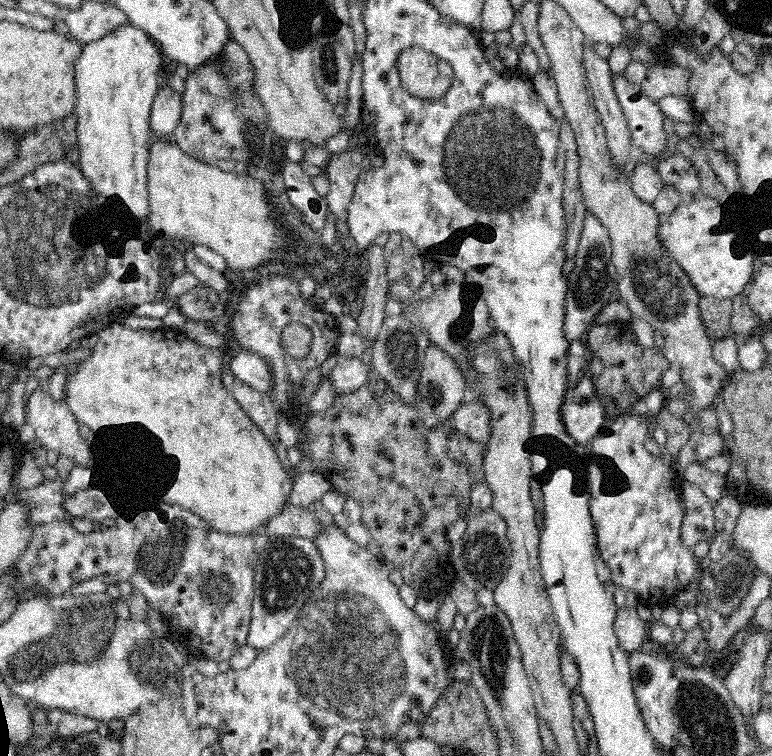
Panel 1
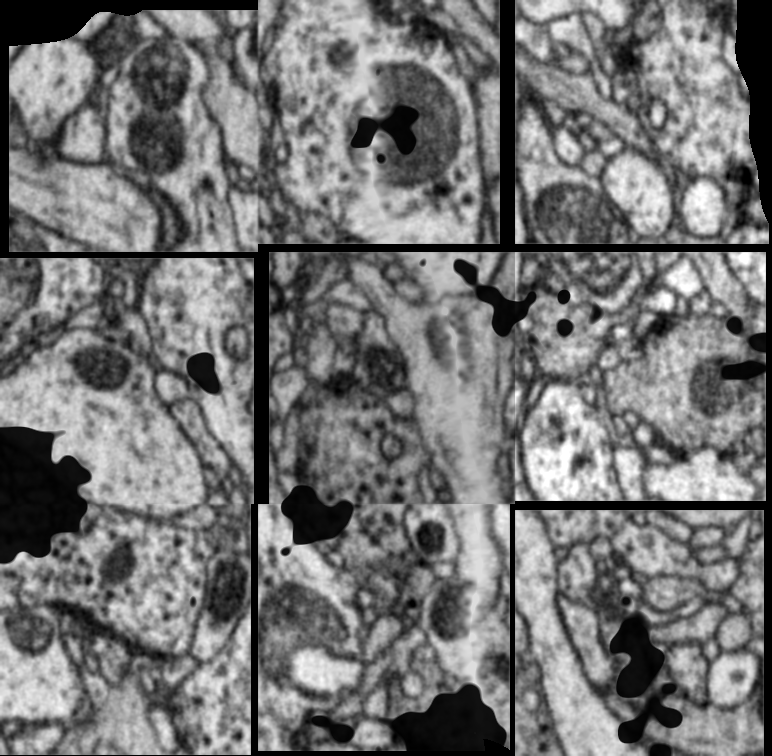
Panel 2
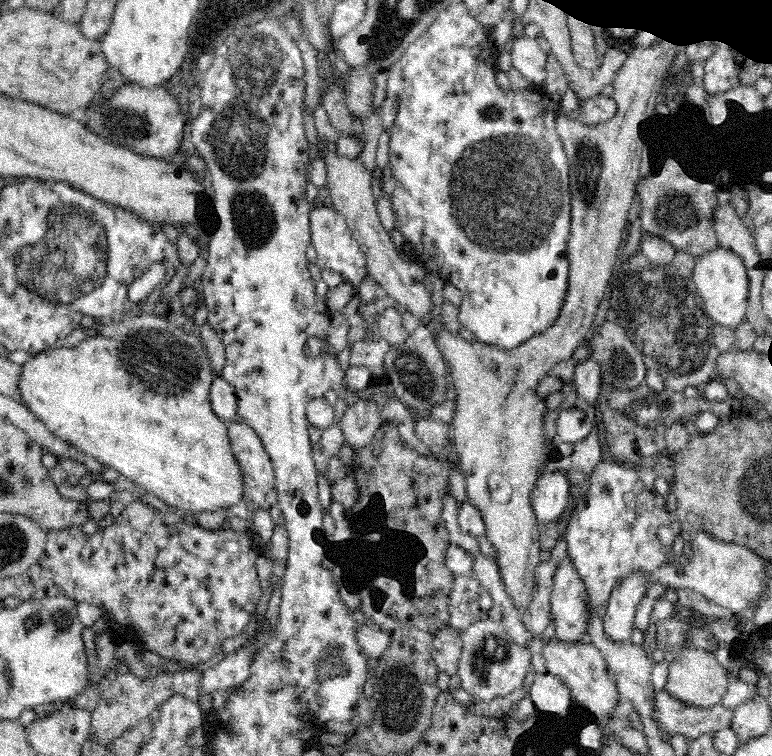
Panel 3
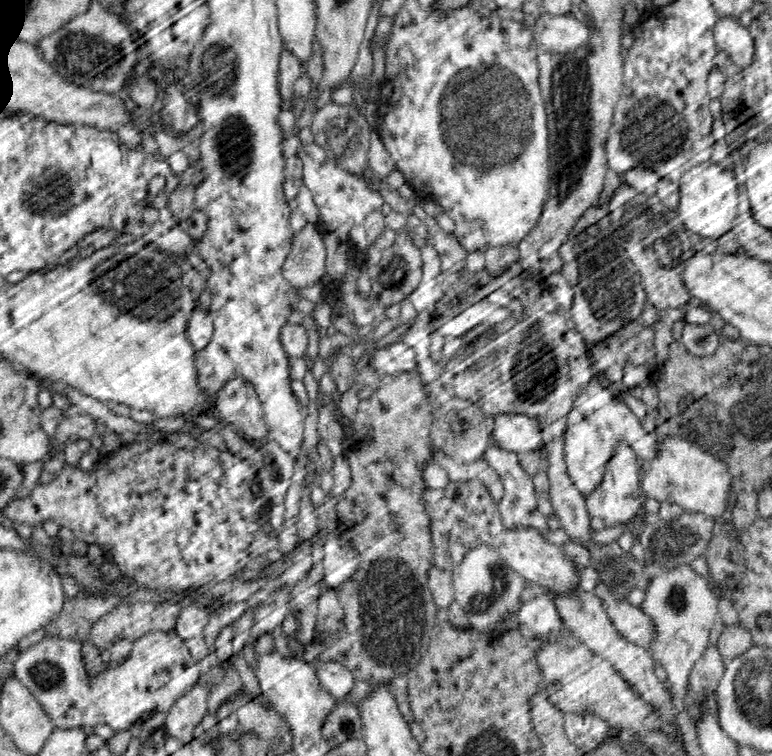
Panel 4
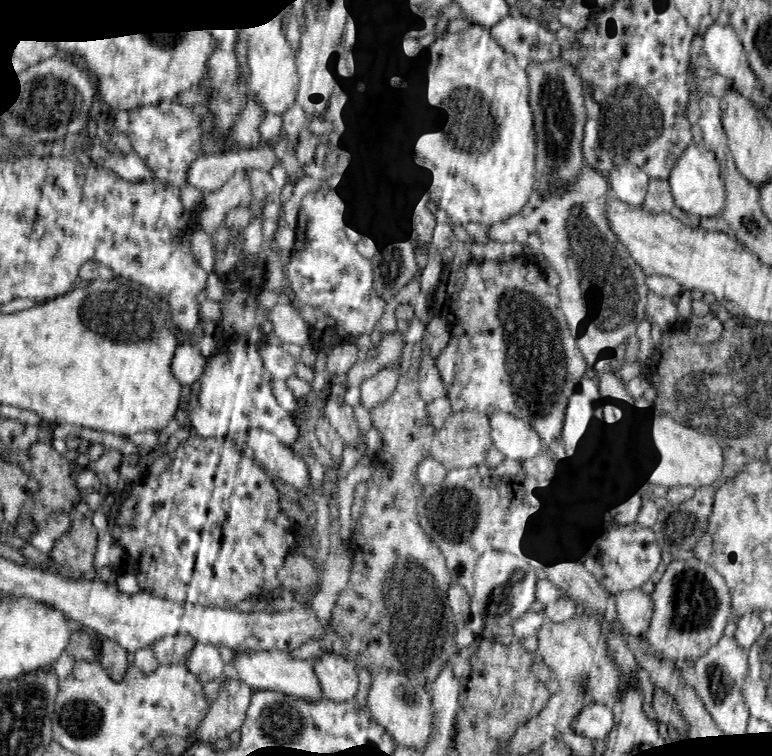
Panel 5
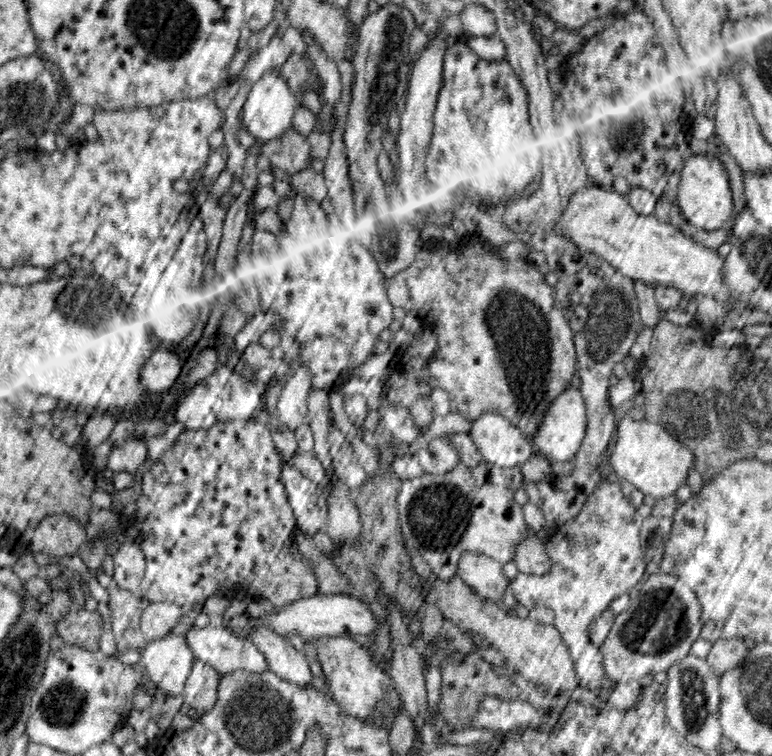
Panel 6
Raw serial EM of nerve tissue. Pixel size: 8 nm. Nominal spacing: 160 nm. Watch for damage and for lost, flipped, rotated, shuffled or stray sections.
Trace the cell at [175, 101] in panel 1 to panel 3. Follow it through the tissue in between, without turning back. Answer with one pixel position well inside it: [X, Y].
[148, 121]

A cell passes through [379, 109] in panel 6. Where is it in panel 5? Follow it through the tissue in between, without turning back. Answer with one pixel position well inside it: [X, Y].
[395, 264]

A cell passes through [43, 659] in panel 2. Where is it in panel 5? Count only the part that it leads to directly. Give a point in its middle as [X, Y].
[18, 636]

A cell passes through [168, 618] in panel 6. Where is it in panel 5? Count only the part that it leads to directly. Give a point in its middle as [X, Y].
[171, 650]

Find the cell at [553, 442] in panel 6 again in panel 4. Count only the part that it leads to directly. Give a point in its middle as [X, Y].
[598, 422]

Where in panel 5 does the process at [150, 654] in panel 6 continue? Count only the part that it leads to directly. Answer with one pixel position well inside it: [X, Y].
[204, 661]

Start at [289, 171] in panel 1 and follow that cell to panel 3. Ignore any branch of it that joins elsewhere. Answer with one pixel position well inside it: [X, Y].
[337, 249]

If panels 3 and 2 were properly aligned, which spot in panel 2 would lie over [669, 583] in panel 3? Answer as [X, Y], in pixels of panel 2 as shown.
[621, 496]

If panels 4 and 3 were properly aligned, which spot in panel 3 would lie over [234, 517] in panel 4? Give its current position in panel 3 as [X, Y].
[242, 587]

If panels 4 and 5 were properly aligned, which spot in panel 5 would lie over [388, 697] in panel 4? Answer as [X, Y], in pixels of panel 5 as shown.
[420, 710]

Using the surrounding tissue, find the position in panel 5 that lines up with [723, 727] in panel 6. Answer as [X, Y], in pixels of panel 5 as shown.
[745, 707]

